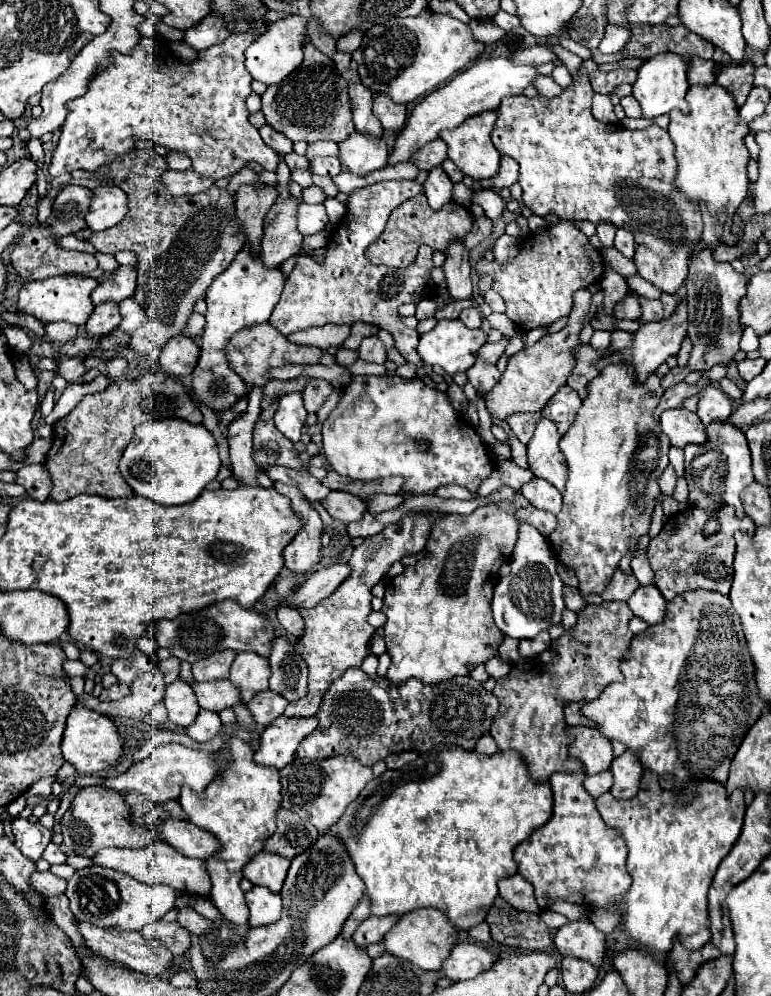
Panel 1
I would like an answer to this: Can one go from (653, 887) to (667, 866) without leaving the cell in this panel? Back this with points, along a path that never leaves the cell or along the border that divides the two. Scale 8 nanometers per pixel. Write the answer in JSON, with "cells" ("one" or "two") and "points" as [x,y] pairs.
{"cells":"one","points":[[664,879]]}

